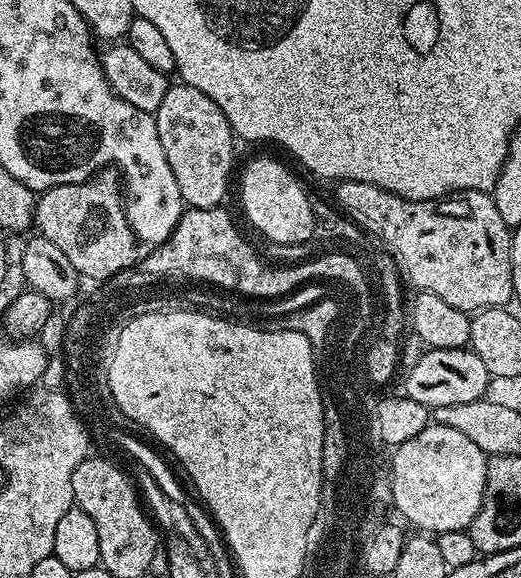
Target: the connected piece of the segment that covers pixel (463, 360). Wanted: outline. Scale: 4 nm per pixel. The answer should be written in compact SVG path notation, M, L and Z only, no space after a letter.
M435 347L423 350L418 360L409 364L407 371L410 372L406 375L404 393L412 401L420 401L420 405L431 409L481 400L487 394L486 386L492 383L492 377L484 361L480 361L474 350L466 347L452 349Z

